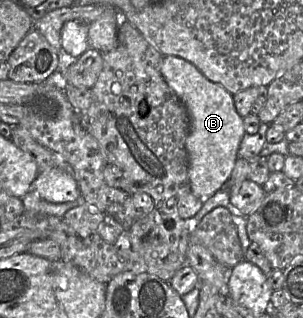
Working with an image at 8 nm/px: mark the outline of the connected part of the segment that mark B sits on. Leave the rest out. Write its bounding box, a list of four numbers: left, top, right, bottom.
[161,55,245,202]

